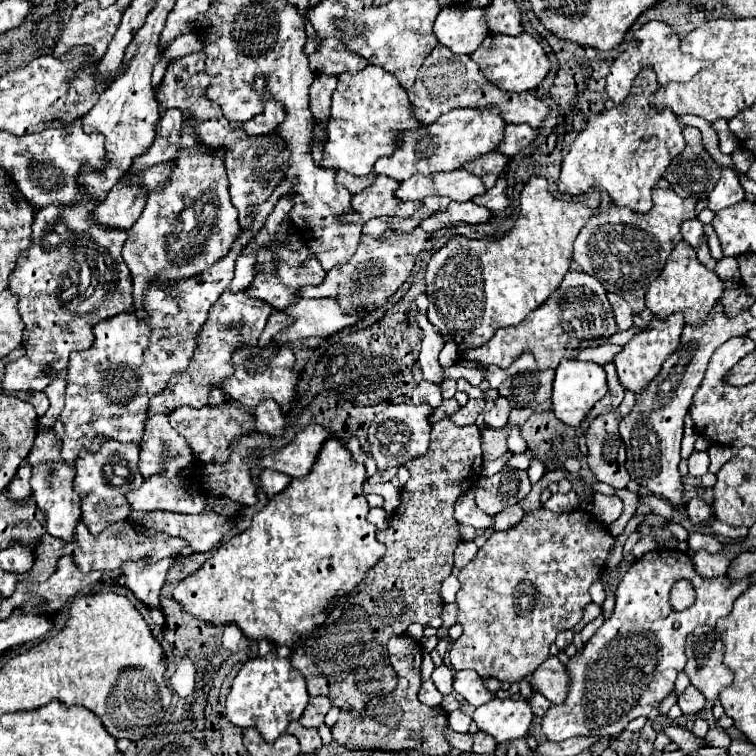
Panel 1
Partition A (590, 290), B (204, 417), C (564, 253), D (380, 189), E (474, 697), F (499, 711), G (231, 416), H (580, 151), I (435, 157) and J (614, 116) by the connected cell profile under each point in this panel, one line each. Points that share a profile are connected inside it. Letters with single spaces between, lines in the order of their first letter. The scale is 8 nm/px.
A
B G
C
D
E
F
H J
I

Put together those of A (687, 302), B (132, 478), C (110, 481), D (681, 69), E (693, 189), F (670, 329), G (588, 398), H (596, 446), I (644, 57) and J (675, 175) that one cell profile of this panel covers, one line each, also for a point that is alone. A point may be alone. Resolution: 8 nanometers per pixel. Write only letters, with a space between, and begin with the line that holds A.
A
B C
D I
E J
F
G
H

